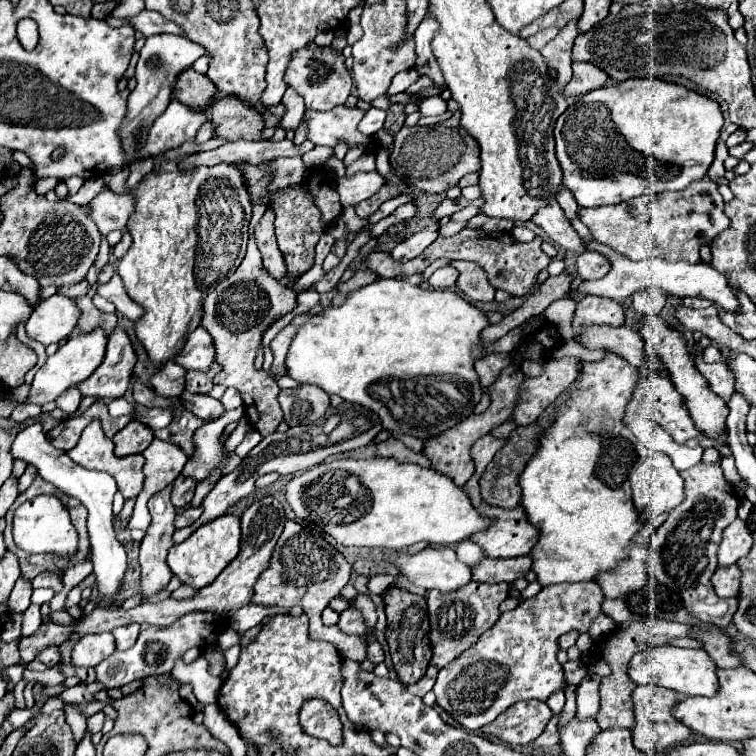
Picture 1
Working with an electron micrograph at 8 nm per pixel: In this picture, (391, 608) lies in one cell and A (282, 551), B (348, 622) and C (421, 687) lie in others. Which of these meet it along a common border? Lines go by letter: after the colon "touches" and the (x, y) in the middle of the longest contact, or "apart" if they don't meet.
A: apart
B: apart
C: touches (419, 679)

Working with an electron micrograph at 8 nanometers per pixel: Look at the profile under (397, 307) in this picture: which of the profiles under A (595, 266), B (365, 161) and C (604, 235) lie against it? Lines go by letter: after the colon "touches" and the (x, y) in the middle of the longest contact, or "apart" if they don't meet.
A: apart
B: apart
C: apart

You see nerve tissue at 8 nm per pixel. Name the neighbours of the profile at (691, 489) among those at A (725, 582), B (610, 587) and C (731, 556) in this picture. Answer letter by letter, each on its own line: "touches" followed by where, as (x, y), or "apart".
A: touches (714, 588)
B: touches (647, 573)
C: touches (721, 540)

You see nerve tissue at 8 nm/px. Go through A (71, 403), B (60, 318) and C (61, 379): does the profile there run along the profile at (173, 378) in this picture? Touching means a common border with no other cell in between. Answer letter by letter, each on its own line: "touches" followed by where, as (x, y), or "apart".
A: apart
B: apart
C: apart

